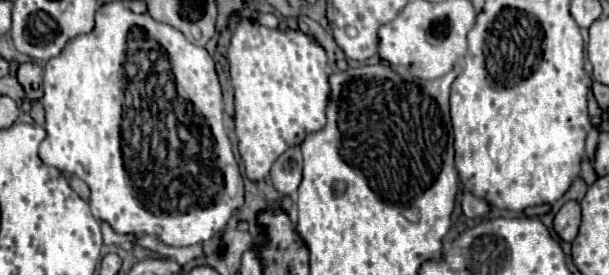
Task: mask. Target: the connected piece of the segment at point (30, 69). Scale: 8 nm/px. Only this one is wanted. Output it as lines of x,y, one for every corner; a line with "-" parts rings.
33,62
21,64
19,70
17,70
17,78
19,78
19,82
23,84
25,92
27,92
29,96
35,96
35,94
31,94
31,82
41,82
41,78
43,78
43,68
41,68
39,64
33,64

